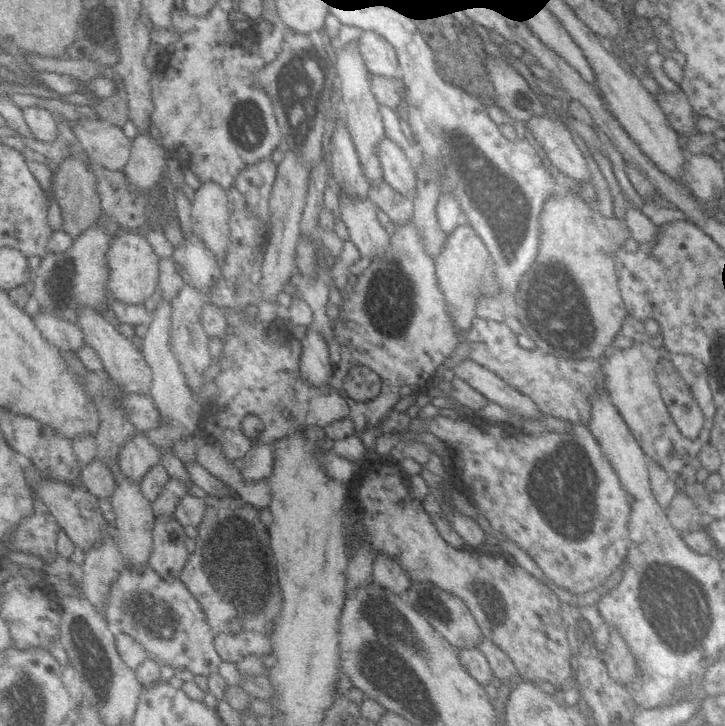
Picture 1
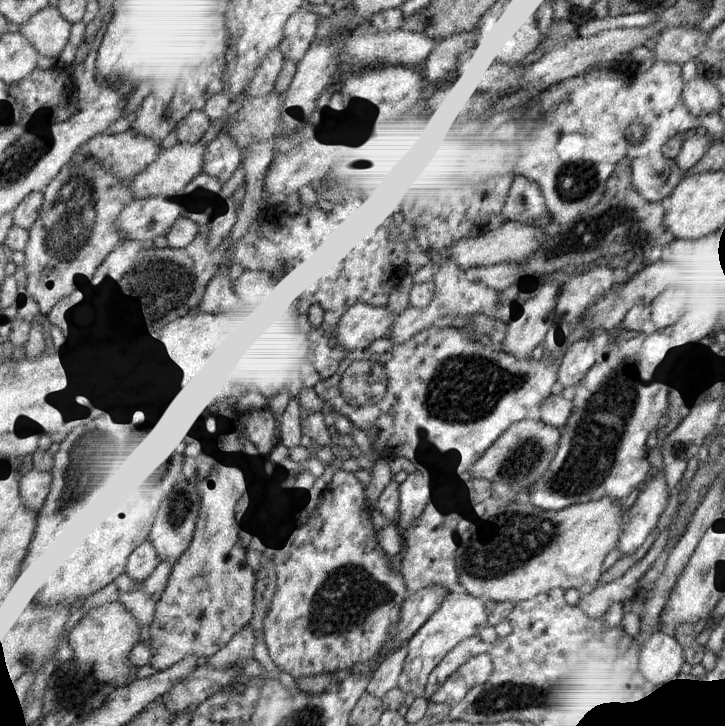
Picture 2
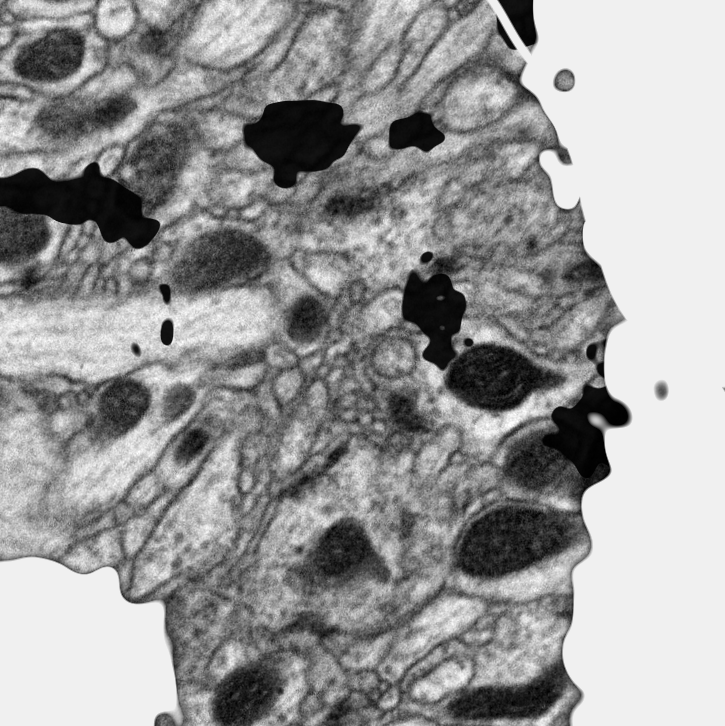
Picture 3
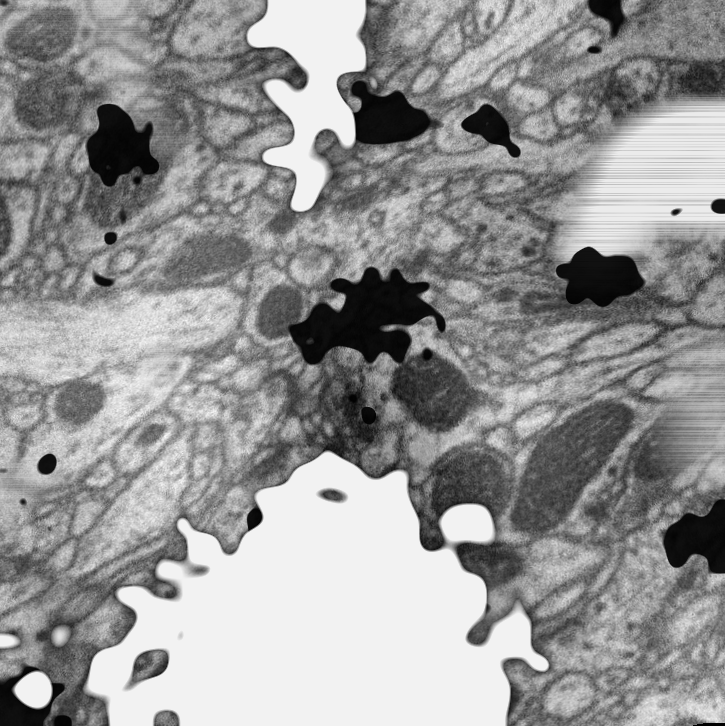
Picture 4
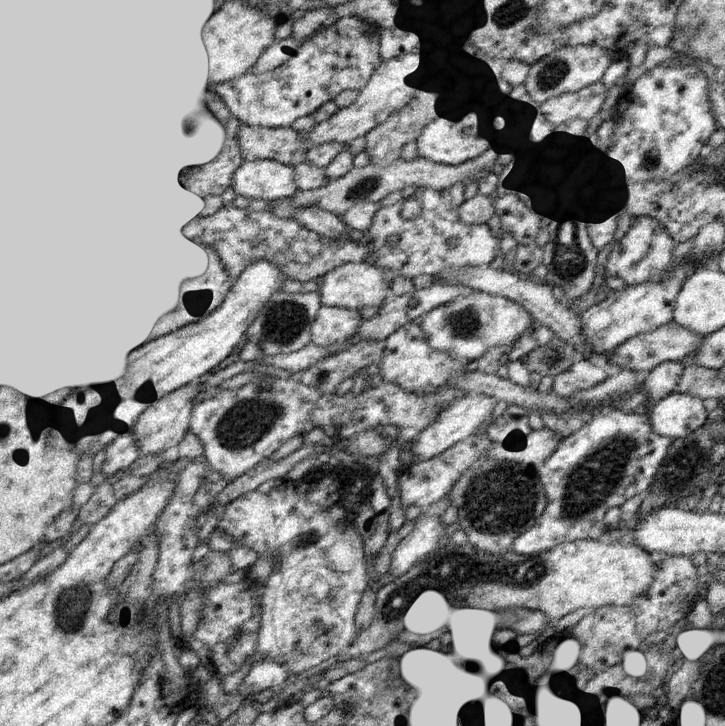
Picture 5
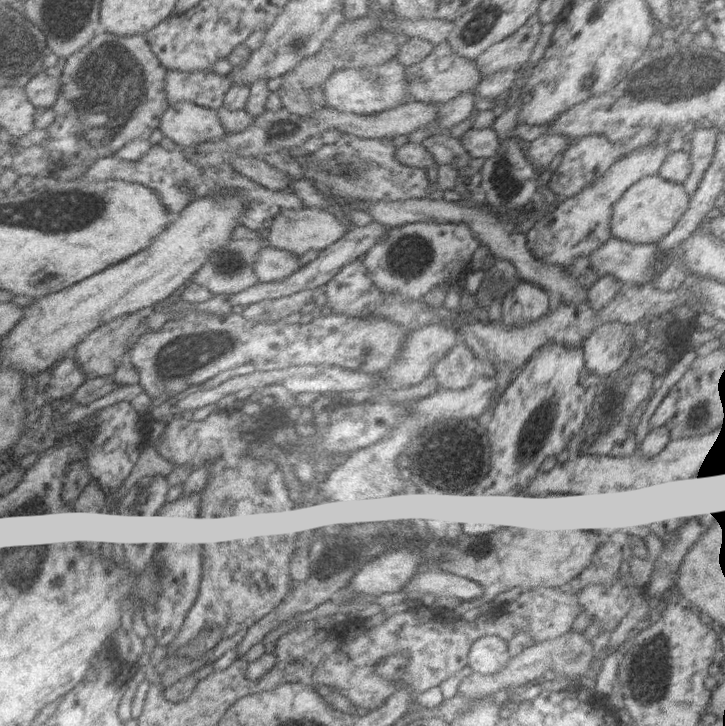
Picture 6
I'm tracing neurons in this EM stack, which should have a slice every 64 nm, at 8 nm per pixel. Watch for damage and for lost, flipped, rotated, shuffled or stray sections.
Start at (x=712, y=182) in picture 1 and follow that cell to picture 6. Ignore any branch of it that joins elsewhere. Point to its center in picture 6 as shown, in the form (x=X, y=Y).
(x=490, y=655)

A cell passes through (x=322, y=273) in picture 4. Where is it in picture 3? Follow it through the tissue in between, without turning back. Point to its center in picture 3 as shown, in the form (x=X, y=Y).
(x=329, y=273)

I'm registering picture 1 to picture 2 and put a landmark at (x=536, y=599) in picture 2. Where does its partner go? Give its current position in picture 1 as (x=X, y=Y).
(x=623, y=285)

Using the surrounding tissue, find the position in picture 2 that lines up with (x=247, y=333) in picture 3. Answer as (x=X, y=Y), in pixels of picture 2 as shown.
(x=195, y=364)

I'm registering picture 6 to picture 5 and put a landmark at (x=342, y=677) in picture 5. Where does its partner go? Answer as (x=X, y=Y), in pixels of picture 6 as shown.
(x=281, y=632)

